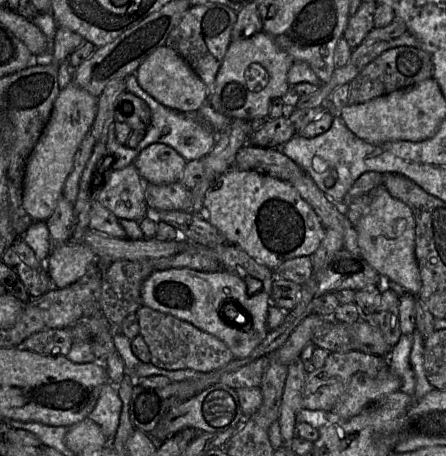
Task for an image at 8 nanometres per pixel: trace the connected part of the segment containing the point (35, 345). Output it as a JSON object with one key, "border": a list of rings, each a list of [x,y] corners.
{"border":[[[66,328],[35,333],[23,341],[23,347],[41,355],[66,356],[73,345],[73,337]]]}

